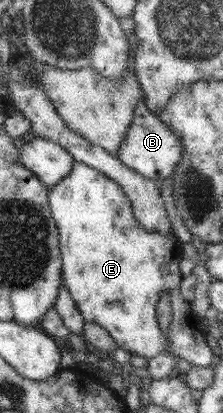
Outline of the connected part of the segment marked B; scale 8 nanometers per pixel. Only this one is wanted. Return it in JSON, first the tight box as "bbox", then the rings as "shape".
{"bbox":[119,100,184,181],"shape":[[[145,100],[139,103],[138,110],[131,123],[130,131],[122,144],[119,160],[130,170],[159,181],[171,177],[184,159],[184,144],[180,136],[156,113],[150,111]]]}

